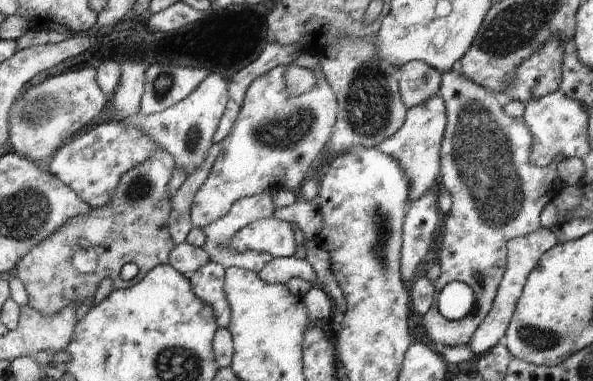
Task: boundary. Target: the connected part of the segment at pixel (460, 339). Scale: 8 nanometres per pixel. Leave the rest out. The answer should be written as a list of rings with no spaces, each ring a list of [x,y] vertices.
[[[458,67],[442,73],[442,83],[438,95],[446,106],[446,129],[440,150],[441,189],[452,196],[452,207],[445,218],[443,240],[438,248],[438,258],[441,265],[441,275],[435,284],[439,294],[447,284],[459,281],[467,284],[474,292],[475,304],[471,312],[461,320],[452,321],[439,314],[438,306],[431,308],[422,316],[421,330],[438,347],[467,345],[477,327],[485,320],[493,306],[501,279],[506,271],[508,259],[507,241],[515,237],[524,237],[541,227],[539,215],[543,207],[551,203],[557,193],[563,188],[558,178],[557,165],[563,158],[553,159],[544,166],[531,165],[529,153],[532,149],[533,135],[522,117],[510,117],[503,111],[501,104],[495,99],[495,94],[474,80],[463,75]]]

